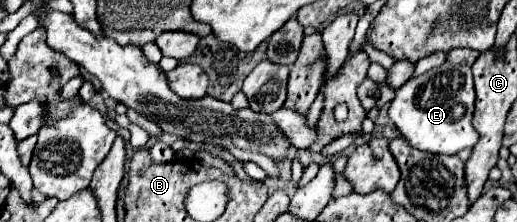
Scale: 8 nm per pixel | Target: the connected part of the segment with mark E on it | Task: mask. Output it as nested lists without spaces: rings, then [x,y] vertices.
[[[443,62],[395,90],[389,118],[411,148],[431,154],[457,154],[463,148],[473,148],[477,142],[477,132],[471,126],[473,108],[475,88],[471,66]]]

